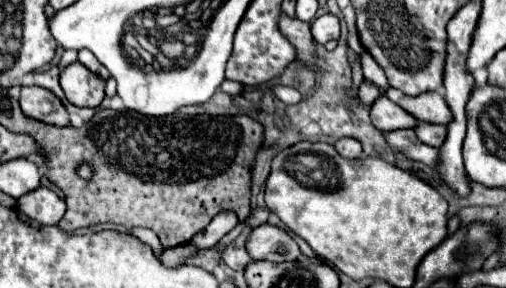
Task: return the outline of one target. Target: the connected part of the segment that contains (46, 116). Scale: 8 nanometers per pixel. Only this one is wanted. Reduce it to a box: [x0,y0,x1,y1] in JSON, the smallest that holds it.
[19,85,69,127]

